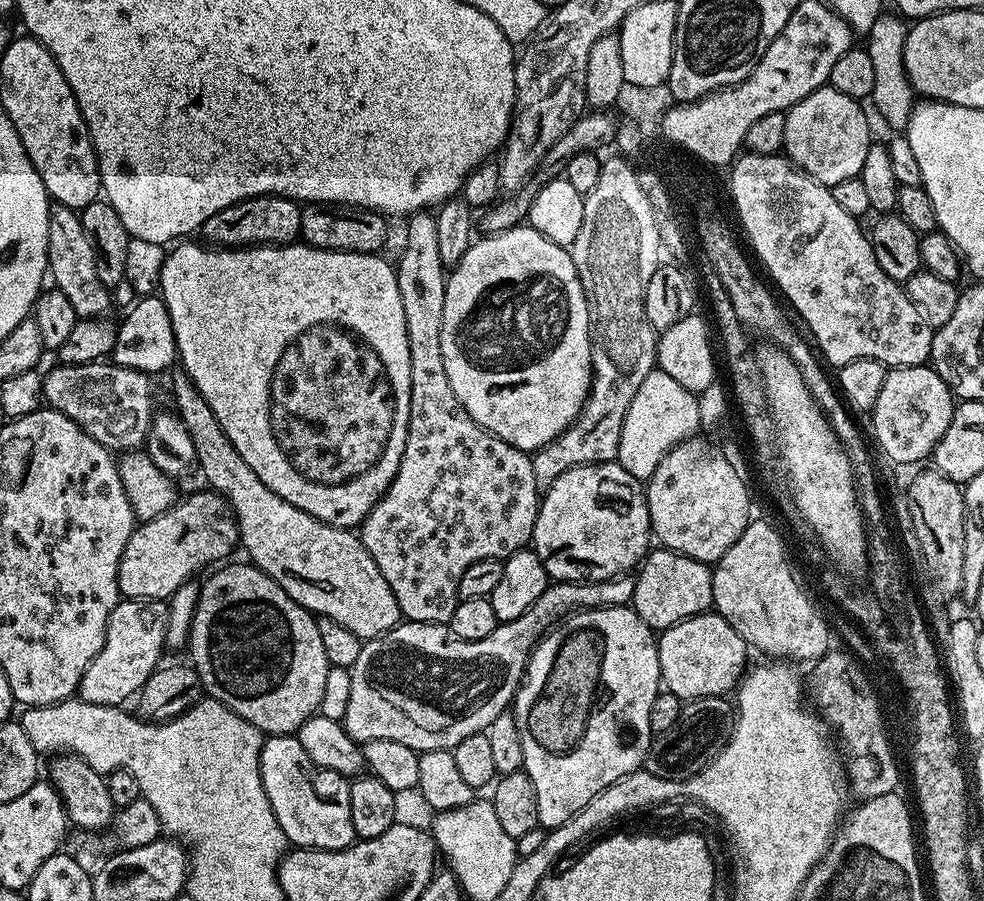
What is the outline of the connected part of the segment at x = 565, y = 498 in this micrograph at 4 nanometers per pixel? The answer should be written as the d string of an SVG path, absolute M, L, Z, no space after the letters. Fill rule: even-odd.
M619 462L610 464L587 464L578 466L574 470L566 470L562 478L558 478L549 488L543 489L540 498L540 508L536 512L536 521L532 531L530 547L538 554L542 566L546 566L549 577L556 582L583 582L586 580L609 580L615 576L622 576L631 573L643 561L650 551L650 543L653 539L650 514L648 513L647 498L645 496L645 485L635 480Z

